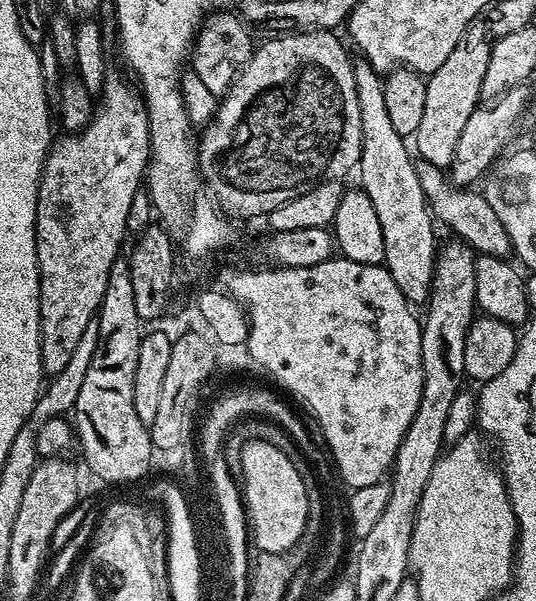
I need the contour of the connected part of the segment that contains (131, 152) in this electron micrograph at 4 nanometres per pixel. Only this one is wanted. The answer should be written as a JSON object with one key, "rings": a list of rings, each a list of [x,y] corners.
{"rings":[[[114,75],[108,76],[103,82],[101,96],[97,101],[91,121],[81,130],[78,135],[63,135],[56,140],[51,148],[47,150],[47,158],[43,164],[43,173],[39,176],[39,202],[37,203],[37,219],[35,220],[35,242],[37,243],[37,263],[39,264],[39,346],[41,347],[41,363],[44,374],[54,375],[69,364],[81,335],[89,321],[97,317],[99,304],[105,295],[105,283],[109,283],[109,271],[115,261],[120,260],[119,248],[123,245],[123,236],[128,236],[126,220],[129,214],[129,205],[133,195],[139,186],[145,181],[145,174],[151,159],[151,132],[149,131],[149,119],[147,118],[147,106],[140,94],[135,93]]]}

